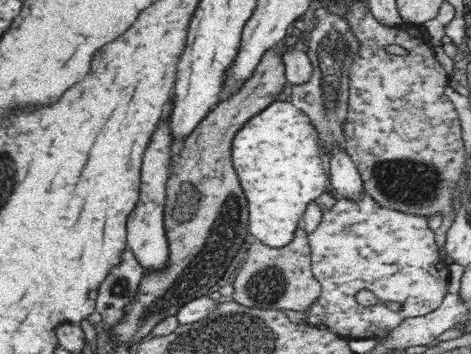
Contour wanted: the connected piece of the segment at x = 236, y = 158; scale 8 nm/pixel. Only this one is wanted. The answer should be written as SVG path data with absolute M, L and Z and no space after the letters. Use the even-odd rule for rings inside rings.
M273 101L241 130L231 142L231 160L249 200L250 238L281 248L291 242L311 200L329 184L321 156L318 132L310 118L290 101Z

